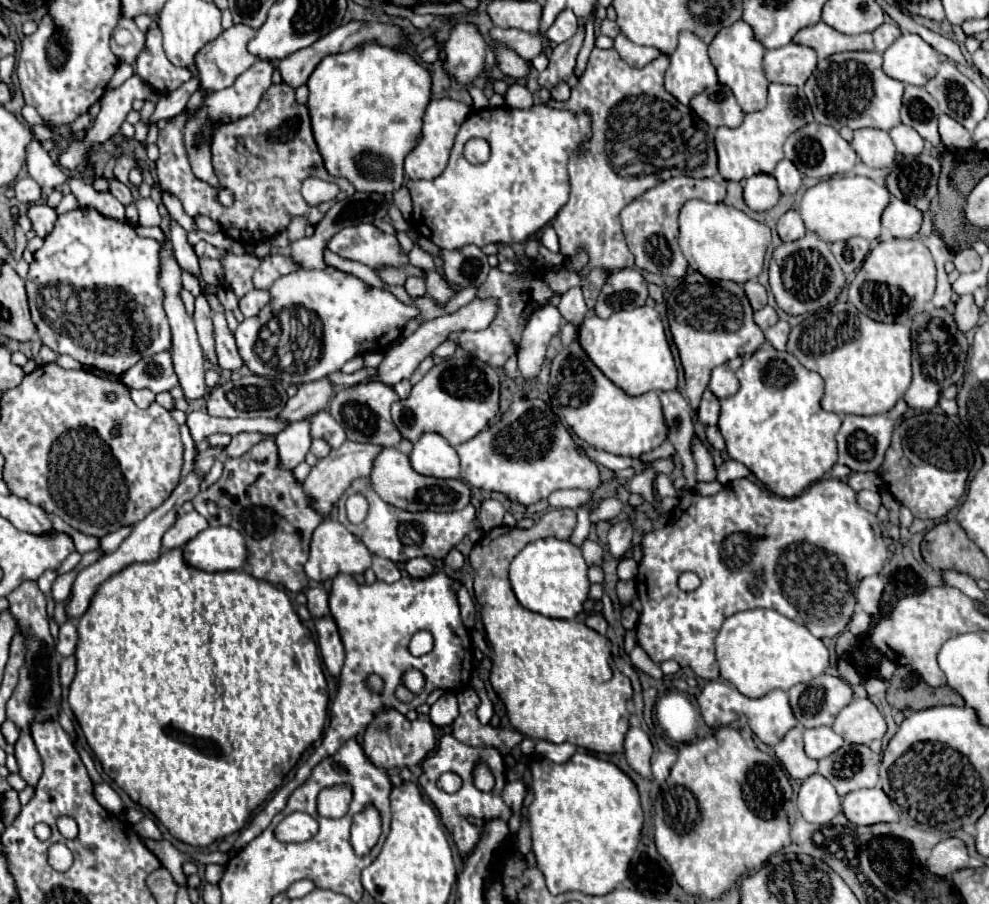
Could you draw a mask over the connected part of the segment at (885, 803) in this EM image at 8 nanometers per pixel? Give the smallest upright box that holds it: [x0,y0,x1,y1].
[843,788,899,826]

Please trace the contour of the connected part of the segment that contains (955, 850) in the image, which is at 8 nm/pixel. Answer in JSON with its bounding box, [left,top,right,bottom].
[927,838,969,878]

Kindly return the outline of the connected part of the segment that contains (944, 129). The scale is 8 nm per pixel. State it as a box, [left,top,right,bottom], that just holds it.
[939,114,971,150]

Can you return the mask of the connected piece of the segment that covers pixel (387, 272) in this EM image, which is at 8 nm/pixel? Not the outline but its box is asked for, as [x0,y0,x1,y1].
[377,266,425,284]

